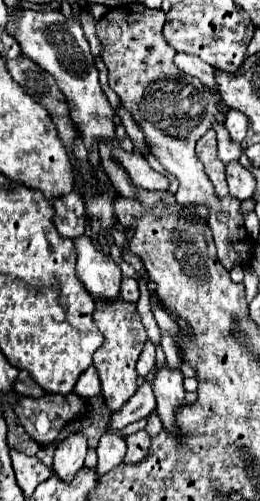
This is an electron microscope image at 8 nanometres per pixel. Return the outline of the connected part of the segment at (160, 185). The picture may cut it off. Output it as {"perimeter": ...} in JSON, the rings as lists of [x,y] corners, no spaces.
{"perimeter":[[[115,145],[115,161],[119,161],[119,165],[127,171],[127,175],[131,177],[135,187],[149,189],[149,191],[169,189],[167,175],[161,175],[161,173],[153,171],[143,155],[133,153],[133,151],[129,153],[129,151],[121,149],[121,145]]]}

